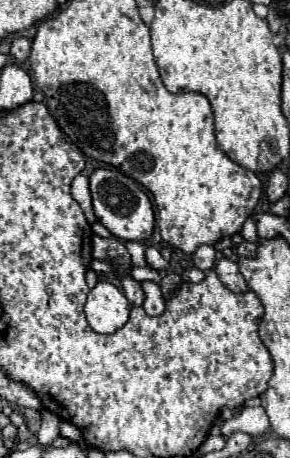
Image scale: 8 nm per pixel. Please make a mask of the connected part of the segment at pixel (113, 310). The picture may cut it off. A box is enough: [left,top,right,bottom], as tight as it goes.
[86,283,130,335]

